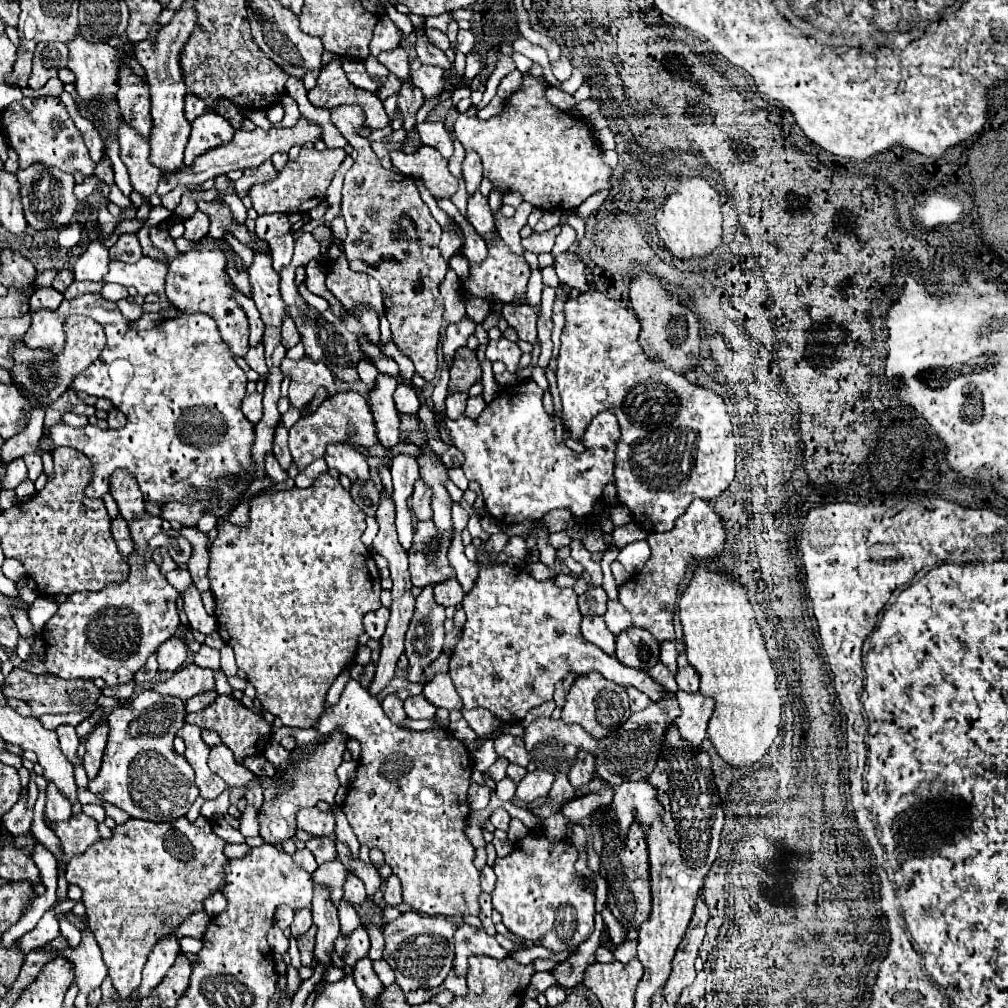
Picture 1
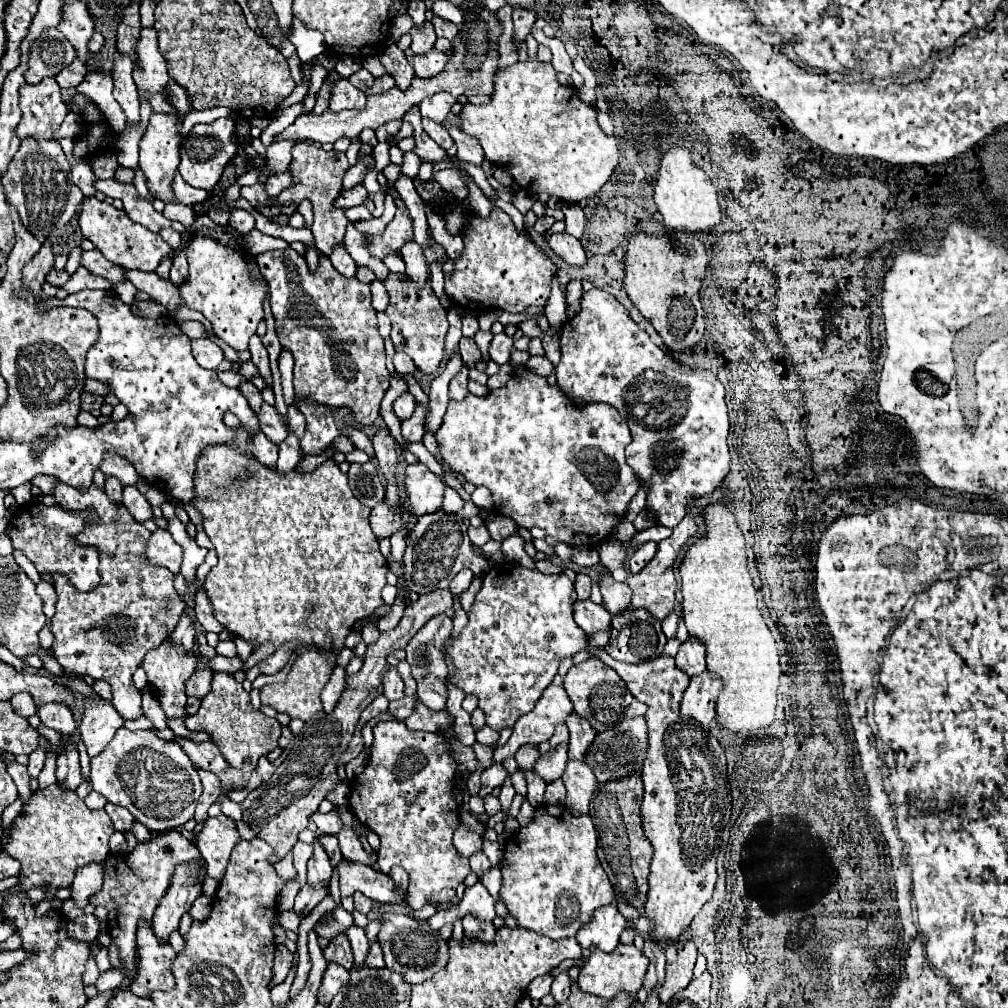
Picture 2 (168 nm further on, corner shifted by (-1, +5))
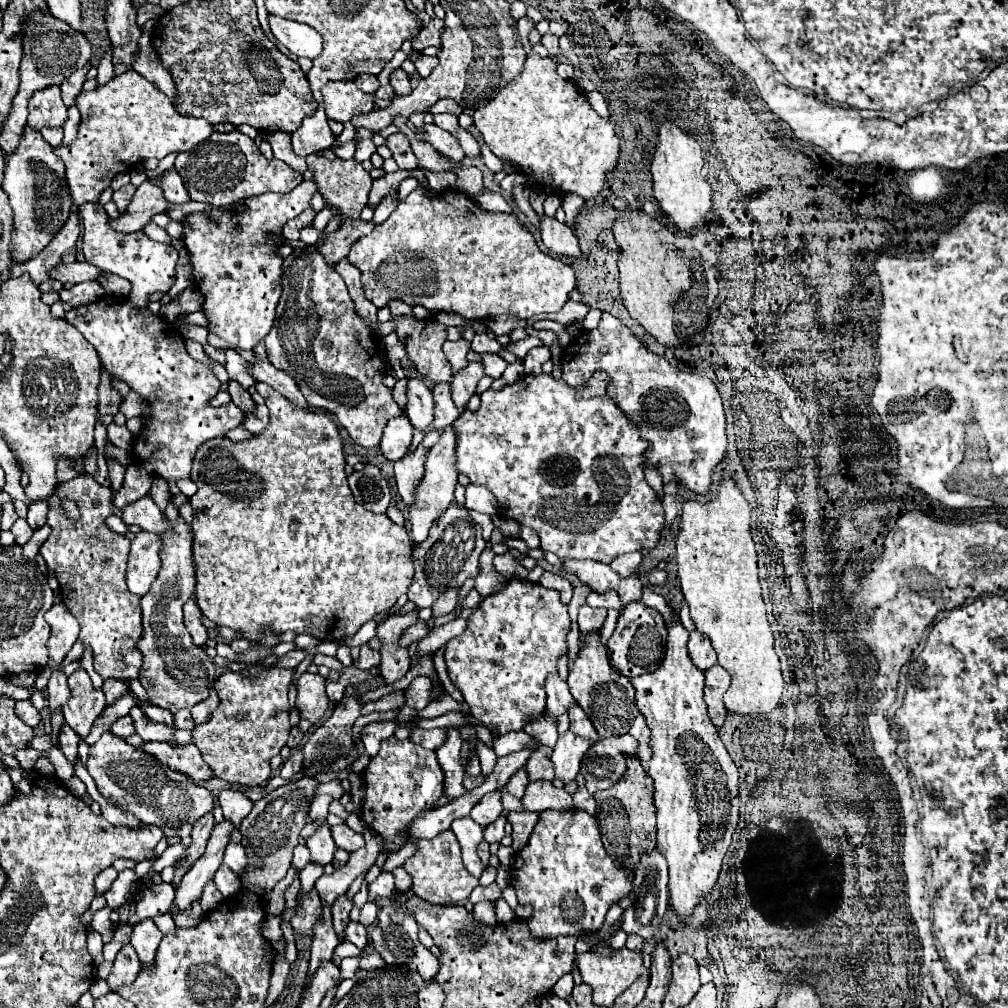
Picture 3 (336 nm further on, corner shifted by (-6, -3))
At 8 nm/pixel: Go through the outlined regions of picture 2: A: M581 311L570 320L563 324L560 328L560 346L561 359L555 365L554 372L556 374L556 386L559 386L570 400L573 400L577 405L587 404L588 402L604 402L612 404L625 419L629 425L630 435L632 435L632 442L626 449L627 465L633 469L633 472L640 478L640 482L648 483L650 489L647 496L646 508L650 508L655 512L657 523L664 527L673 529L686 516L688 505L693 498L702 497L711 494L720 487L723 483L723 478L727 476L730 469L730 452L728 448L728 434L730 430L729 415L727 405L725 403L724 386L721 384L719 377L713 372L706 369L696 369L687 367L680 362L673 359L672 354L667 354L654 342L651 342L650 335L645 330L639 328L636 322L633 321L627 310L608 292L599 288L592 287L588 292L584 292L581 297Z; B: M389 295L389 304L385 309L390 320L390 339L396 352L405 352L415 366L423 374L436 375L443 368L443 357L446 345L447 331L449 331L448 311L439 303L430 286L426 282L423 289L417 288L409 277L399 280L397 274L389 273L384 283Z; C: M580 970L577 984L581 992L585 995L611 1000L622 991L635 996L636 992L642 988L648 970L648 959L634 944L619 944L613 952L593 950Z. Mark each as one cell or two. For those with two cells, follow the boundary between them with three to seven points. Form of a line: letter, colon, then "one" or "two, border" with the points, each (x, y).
A: one
B: one
C: one

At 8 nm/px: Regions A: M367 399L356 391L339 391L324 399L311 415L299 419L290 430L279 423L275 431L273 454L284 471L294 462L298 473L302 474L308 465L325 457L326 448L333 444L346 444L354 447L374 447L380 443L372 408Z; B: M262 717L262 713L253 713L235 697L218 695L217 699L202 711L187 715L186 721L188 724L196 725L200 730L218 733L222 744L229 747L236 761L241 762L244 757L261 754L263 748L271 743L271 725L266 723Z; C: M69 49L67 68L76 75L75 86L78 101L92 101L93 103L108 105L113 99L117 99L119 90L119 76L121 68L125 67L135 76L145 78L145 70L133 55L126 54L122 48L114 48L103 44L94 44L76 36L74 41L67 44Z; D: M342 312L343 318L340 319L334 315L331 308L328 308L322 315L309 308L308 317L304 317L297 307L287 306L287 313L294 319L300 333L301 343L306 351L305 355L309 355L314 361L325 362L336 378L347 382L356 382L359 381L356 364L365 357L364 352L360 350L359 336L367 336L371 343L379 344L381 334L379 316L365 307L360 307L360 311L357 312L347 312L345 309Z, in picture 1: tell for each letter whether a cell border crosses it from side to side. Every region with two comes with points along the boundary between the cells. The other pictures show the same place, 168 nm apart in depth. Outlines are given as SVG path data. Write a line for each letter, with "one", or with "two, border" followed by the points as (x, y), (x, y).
A: two, border (289, 430), (288, 449), (293, 461)
B: one
C: one
D: one

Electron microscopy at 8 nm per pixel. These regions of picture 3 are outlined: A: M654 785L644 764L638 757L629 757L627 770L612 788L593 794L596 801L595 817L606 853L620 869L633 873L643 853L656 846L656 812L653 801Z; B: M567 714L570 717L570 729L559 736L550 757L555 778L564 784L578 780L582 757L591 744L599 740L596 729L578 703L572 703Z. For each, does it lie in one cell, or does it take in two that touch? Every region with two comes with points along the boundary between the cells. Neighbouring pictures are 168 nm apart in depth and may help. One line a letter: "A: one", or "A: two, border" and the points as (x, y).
A: one
B: two, border (569, 730), (576, 735), (585, 737), (591, 743)

